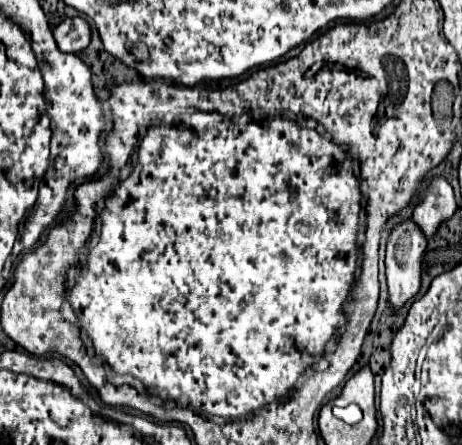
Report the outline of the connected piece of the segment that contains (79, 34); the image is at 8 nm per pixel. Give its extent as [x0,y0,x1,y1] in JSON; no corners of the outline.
[53,18,91,54]

